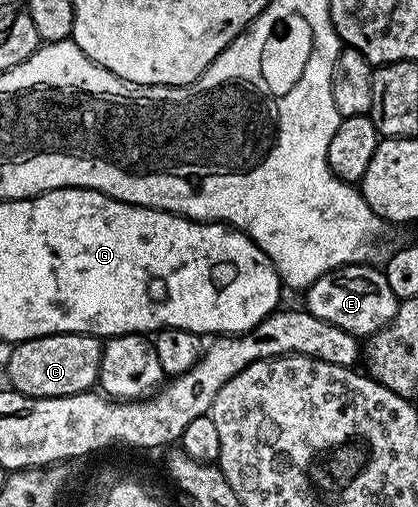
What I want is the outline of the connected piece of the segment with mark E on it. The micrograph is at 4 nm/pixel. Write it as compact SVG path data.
M371 265L342 266L321 276L305 291L306 310L313 316L356 336L370 336L385 329L399 311L400 299L393 296L389 280L385 280L382 269L378 265Z

